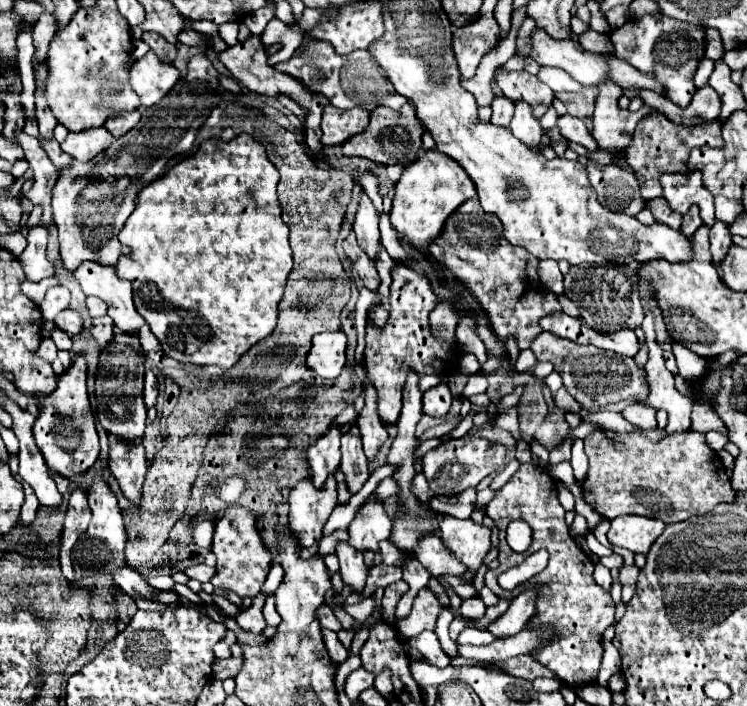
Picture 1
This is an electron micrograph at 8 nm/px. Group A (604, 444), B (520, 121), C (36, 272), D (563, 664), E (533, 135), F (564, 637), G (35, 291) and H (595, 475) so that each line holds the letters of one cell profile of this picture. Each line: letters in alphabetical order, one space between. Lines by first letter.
A H
B E
C
D F
G

